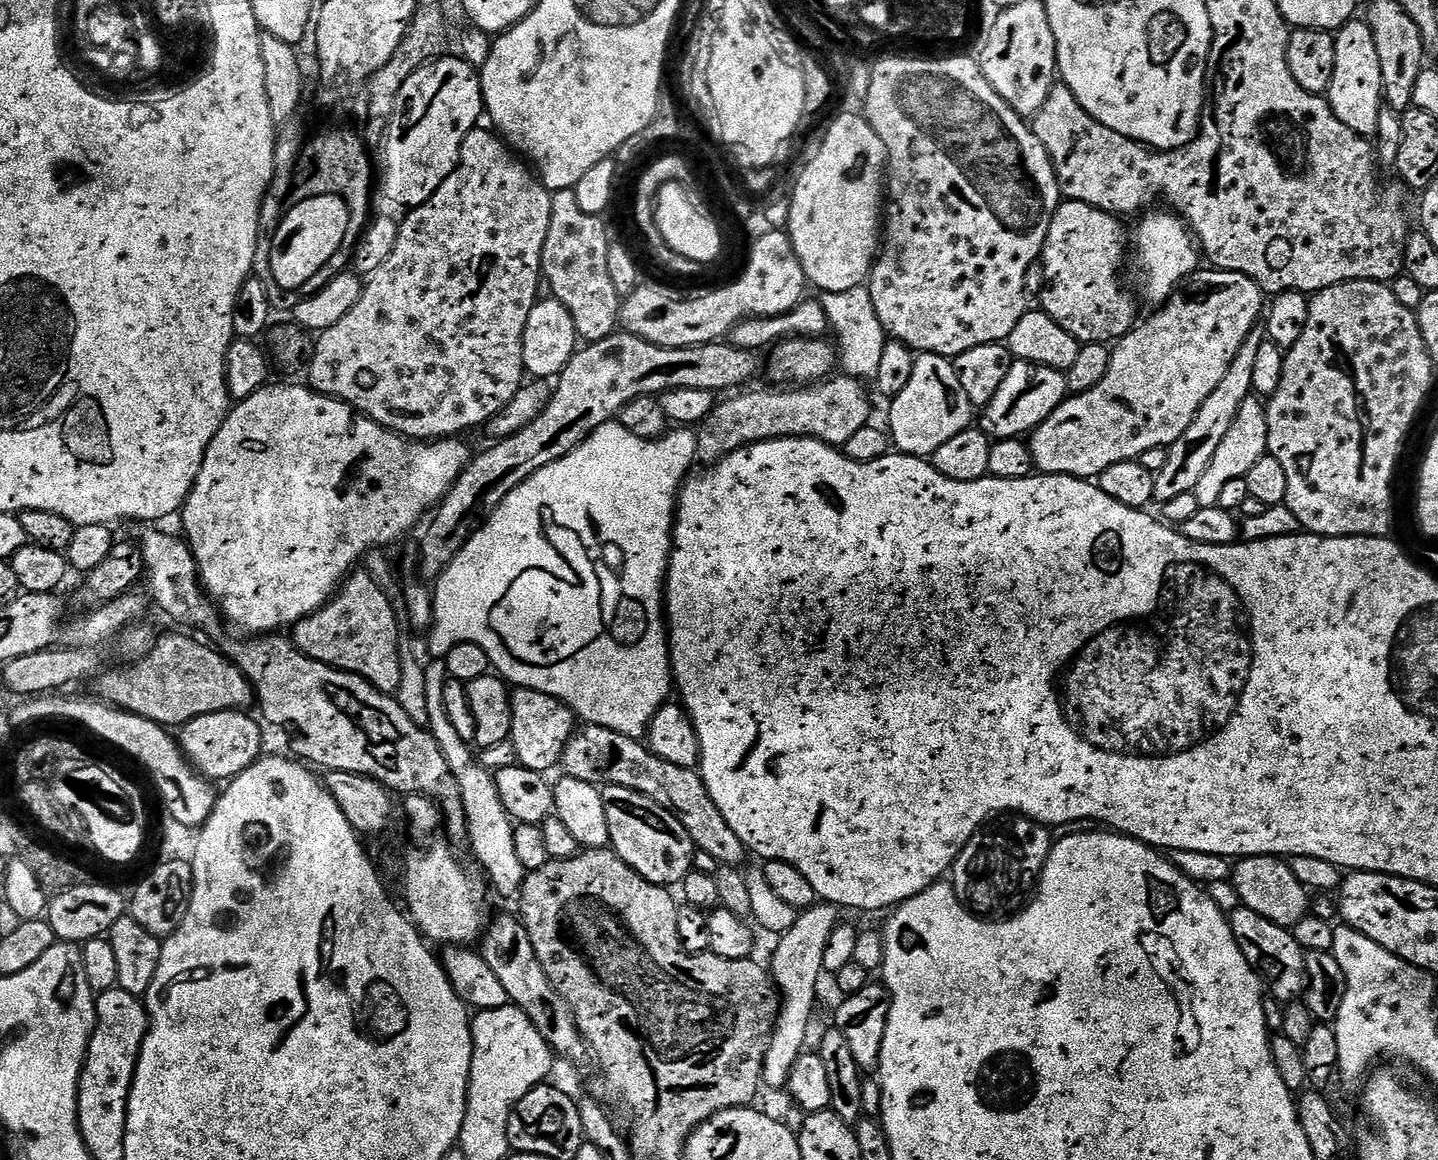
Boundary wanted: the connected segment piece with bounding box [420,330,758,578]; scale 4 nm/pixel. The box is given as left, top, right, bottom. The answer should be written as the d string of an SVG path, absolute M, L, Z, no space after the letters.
M623 330L581 347L561 370L549 404L538 418L513 436L489 443L489 448L481 456L480 453L473 455L468 461L455 486L427 521L428 529L420 540L421 570L431 578L439 578L510 490L526 482L526 478L538 470L566 458L566 454L573 452L587 436L615 421L634 398L659 397L680 388L713 394L719 394L723 388L736 390L744 386L739 384L746 383L755 374L756 359L757 353L736 348L731 342L699 344L693 348L663 348Z

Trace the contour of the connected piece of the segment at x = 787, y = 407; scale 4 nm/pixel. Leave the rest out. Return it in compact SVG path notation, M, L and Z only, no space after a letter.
M836 374L811 386L767 386L753 392L732 394L729 400L713 403L710 414L698 425L696 458L704 466L717 464L747 444L777 440L787 436L809 436L823 444L842 446L858 430L869 427L871 400L860 380Z

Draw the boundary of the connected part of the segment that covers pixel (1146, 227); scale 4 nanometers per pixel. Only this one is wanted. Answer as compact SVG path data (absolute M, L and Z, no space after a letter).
M1160 210L1149 211L1137 226L1136 236L1134 232L1136 272L1140 275L1140 288L1152 306L1163 305L1202 264L1201 249L1183 219L1172 210L1156 211Z

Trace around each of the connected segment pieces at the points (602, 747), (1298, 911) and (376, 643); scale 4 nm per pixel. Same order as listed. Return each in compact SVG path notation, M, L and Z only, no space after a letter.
M585 727L577 731L572 741L564 748L562 768L569 776L597 786L622 786L658 802L667 808L686 826L693 845L704 852L709 852L716 862L723 861L724 848L741 847L739 838L730 830L726 818L714 806L714 798L704 785L704 777L699 771L683 769L672 762L656 756L647 743L632 740L609 728Z
M1245 856L1237 859L1232 869L1230 884L1236 887L1236 896L1243 907L1254 910L1254 914L1262 914L1262 918L1274 922L1277 928L1292 930L1301 919L1309 915L1309 889L1304 888L1298 878L1294 878L1291 867L1283 859L1275 856Z
M356 570L324 607L294 625L294 643L302 654L331 668L361 676L385 694L396 694L402 682L399 628L386 594L365 570Z

